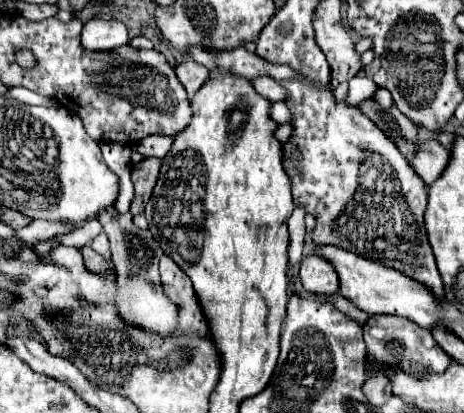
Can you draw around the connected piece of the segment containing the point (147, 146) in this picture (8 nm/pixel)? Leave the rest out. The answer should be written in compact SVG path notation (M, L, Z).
M150 134L146 138L142 138L142 142L136 142L134 150L144 154L144 156L158 156L164 158L166 152L170 150L174 138L172 136L164 136L164 134Z

